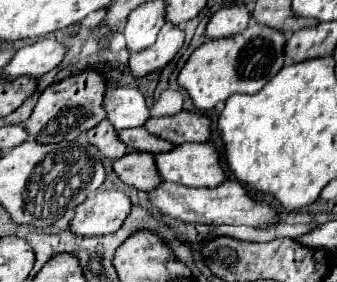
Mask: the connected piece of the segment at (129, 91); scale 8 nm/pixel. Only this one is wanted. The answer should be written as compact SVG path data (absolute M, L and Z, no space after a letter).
M108 88L102 108L106 112L106 120L110 120L116 130L144 126L150 118L144 96L136 88Z

